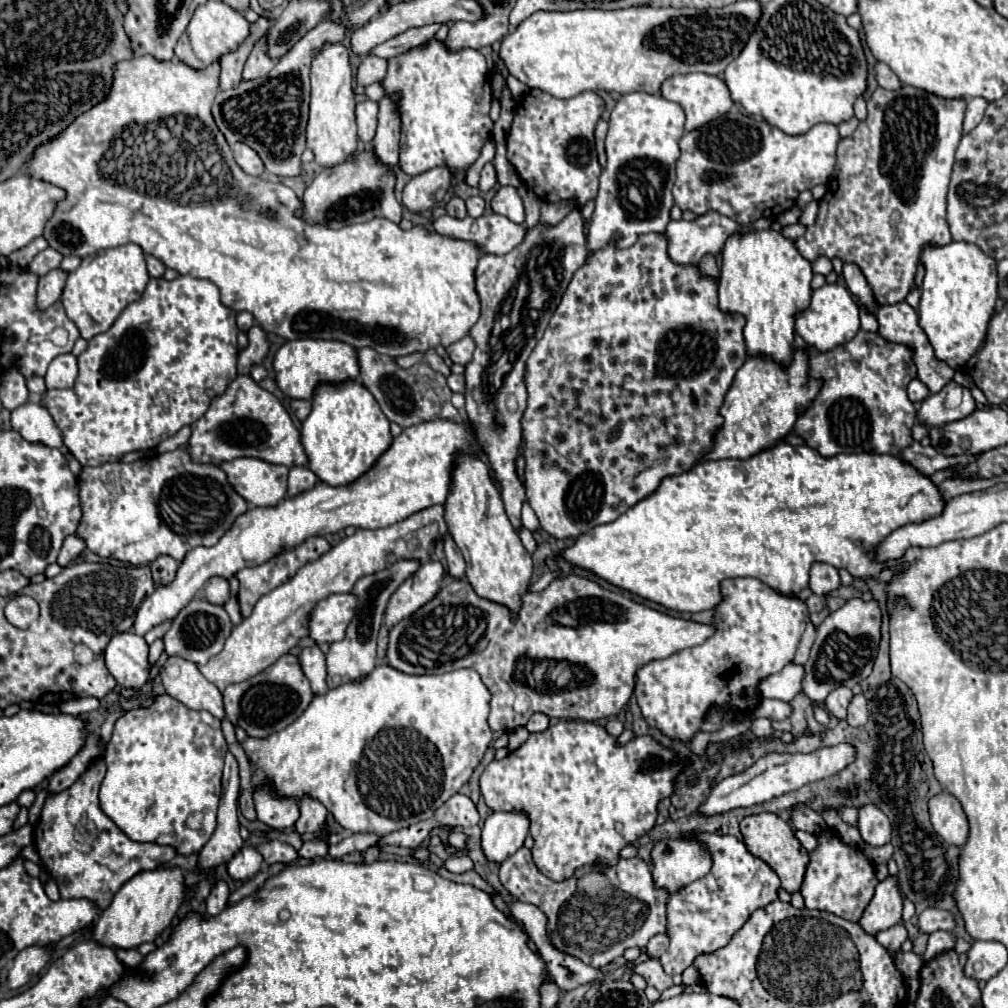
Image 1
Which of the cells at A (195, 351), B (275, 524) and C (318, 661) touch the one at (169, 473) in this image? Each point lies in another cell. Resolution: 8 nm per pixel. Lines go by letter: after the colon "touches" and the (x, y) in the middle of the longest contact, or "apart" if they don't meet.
A: touches (102, 464)
B: touches (219, 537)
C: apart

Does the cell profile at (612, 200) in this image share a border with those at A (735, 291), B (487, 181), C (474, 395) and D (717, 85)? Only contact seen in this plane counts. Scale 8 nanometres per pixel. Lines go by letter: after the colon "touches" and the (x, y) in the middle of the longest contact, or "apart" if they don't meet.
A: apart
B: apart
C: touches (586, 239)
D: touches (679, 106)

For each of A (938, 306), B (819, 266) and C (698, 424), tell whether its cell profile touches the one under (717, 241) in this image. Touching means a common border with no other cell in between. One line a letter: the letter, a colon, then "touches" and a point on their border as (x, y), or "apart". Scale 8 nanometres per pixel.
A: apart
B: apart
C: touches (671, 257)

